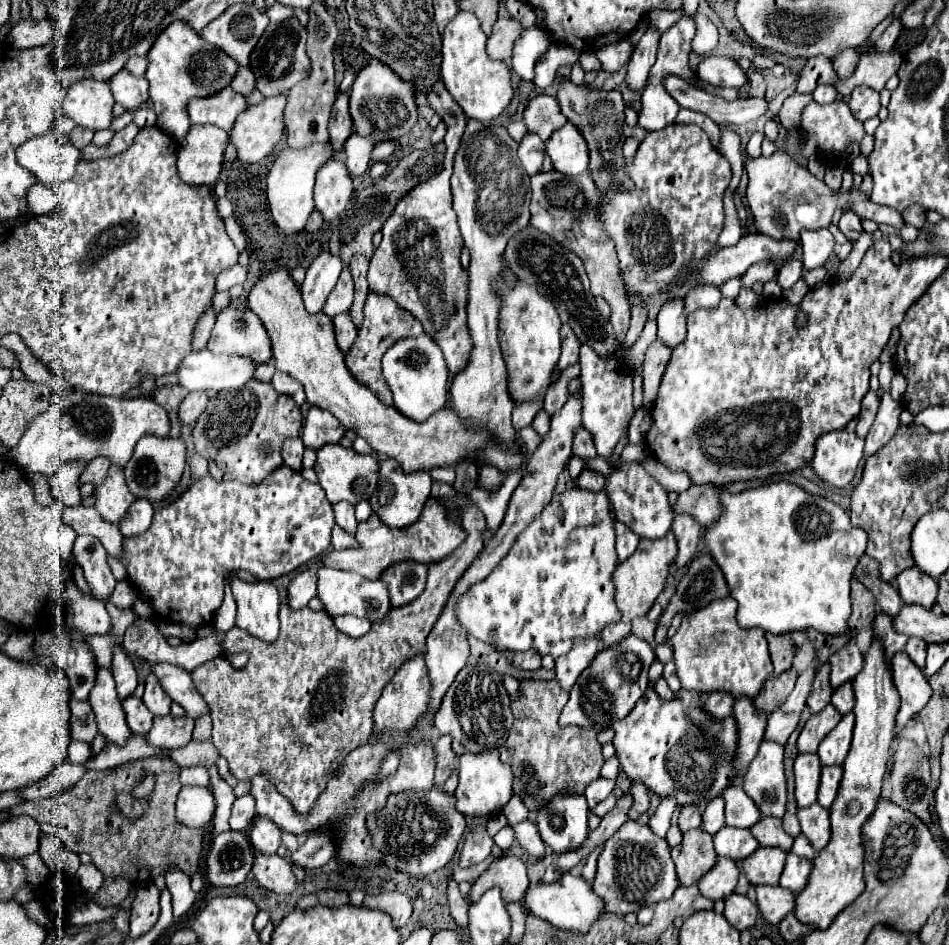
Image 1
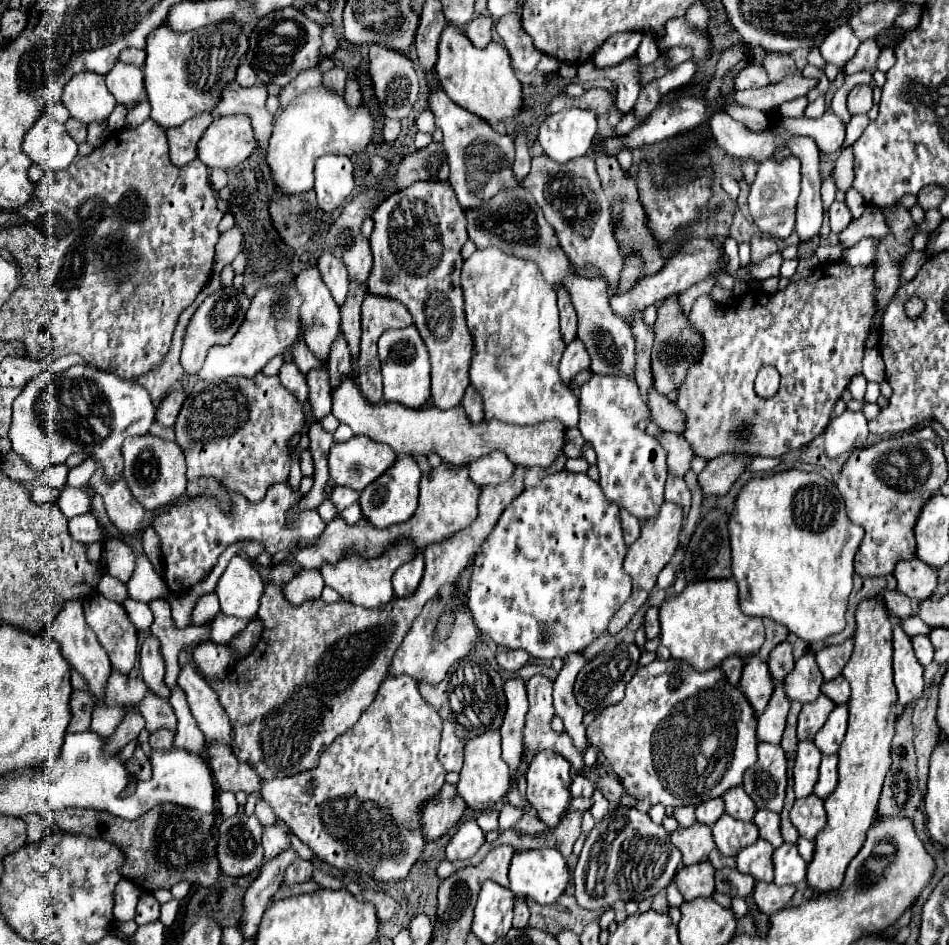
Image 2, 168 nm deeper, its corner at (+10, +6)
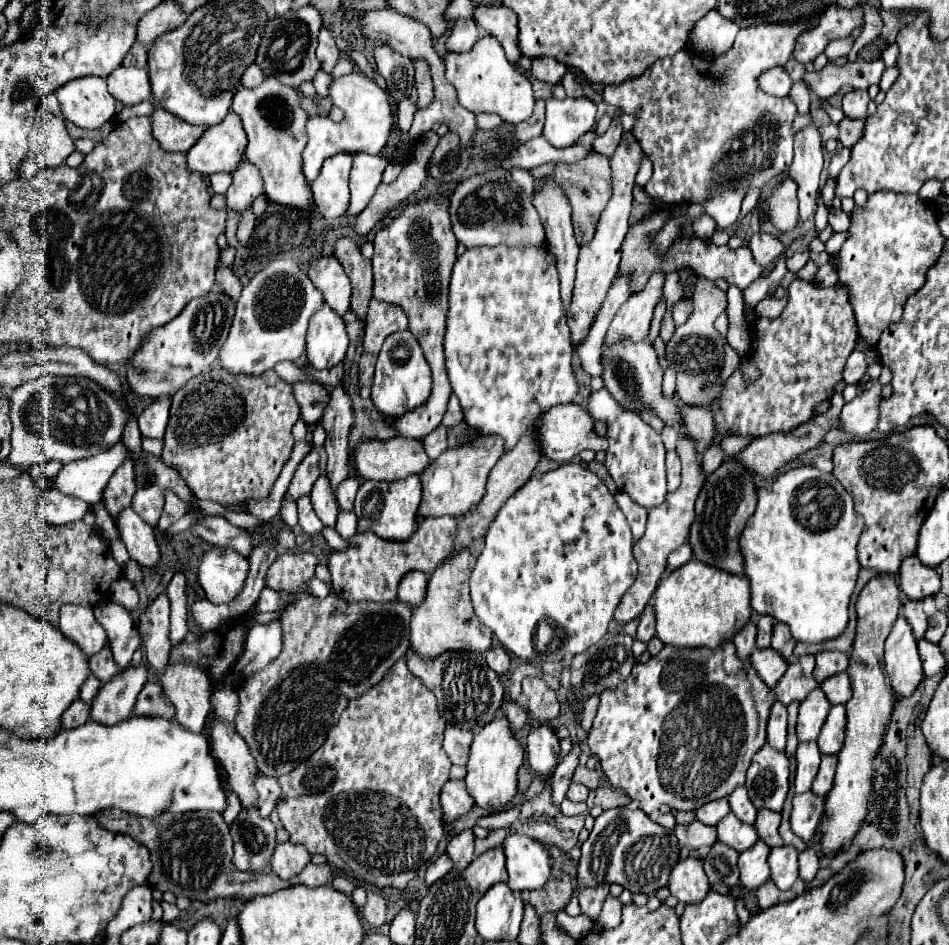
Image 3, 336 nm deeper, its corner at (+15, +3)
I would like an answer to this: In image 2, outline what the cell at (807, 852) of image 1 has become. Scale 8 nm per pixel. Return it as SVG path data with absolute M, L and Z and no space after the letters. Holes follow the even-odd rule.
M798 839L798 853L802 855L802 859L806 863L812 861L812 855L814 855L814 841L808 841L808 839Z

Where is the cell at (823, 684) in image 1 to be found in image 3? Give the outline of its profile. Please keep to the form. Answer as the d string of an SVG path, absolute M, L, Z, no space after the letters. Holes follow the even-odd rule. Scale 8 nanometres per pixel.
M801 656L787 666L787 672L773 690L781 704L789 706L795 700L803 702L819 686L817 680L813 678L813 666L815 666L813 656Z

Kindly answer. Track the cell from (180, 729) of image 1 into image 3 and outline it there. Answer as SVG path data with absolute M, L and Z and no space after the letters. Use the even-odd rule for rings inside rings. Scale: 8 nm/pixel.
M147 682L143 686L143 690L139 692L133 714L135 716L157 716L157 718L171 720L175 714L175 708L171 706L169 698L165 698L159 682Z

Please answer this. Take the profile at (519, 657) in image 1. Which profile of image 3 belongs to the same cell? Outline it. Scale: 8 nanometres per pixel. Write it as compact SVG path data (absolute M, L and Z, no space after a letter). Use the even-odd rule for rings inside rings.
M495 646L495 648L487 650L487 652L485 652L485 658L487 658L489 668L495 670L497 674L505 674L505 672L509 670L511 660L509 660L509 654L507 654L501 646Z

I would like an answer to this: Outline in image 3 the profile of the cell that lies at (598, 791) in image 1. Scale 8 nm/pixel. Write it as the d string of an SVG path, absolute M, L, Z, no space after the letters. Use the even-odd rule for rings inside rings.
M571 782L569 792L567 792L567 798L569 798L571 802L585 802L585 800L587 800L587 794L589 794L589 790L587 790L585 786L581 786L581 784L577 784L577 782Z

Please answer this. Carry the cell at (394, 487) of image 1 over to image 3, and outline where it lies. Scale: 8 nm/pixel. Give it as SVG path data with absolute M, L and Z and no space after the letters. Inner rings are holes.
M411 474L397 482L363 482L359 486L353 512L357 514L357 530L369 530L381 538L401 540L413 534L417 528L417 508L421 502L421 480L417 474Z

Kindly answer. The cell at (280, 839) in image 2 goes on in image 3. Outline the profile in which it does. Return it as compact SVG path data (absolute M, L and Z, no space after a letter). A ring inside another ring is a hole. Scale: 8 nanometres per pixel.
M277 842L269 866L279 878L295 880L307 862L309 862L309 852L305 850L305 846L293 842Z

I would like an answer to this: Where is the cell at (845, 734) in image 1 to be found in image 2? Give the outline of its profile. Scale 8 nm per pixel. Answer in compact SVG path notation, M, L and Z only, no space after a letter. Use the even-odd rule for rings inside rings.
M836 705L824 727L814 737L814 743L824 755L832 755L840 749L846 733L846 723L848 723L848 705Z

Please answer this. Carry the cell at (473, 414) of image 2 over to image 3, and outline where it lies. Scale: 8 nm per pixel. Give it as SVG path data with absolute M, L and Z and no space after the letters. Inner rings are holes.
M453 394L451 400L449 400L449 406L447 406L447 412L445 412L445 416L443 416L443 424L445 424L447 428L453 428L453 426L459 426L461 422L463 422L463 410L461 410L461 406L459 406L457 396Z

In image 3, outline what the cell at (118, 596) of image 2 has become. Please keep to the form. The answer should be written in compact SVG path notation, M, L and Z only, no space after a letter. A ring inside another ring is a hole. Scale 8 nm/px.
M117 578L115 582L111 582L111 600L115 600L117 604L125 606L127 610L135 610L137 608L137 602L139 602L139 596L137 596L137 590L135 586L125 580L125 578Z

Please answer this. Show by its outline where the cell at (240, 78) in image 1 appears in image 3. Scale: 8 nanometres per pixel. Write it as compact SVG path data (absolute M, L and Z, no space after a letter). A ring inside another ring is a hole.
M251 64L251 66L245 70L245 74L241 76L241 86L245 86L245 88L253 88L253 86L261 84L261 80L263 80L263 74L261 74L259 66Z

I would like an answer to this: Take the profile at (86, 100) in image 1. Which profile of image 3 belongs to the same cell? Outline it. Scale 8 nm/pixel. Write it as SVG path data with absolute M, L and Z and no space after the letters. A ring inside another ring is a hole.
M99 76L69 80L55 96L63 116L79 128L101 128L115 114L115 98L107 92L107 82Z

